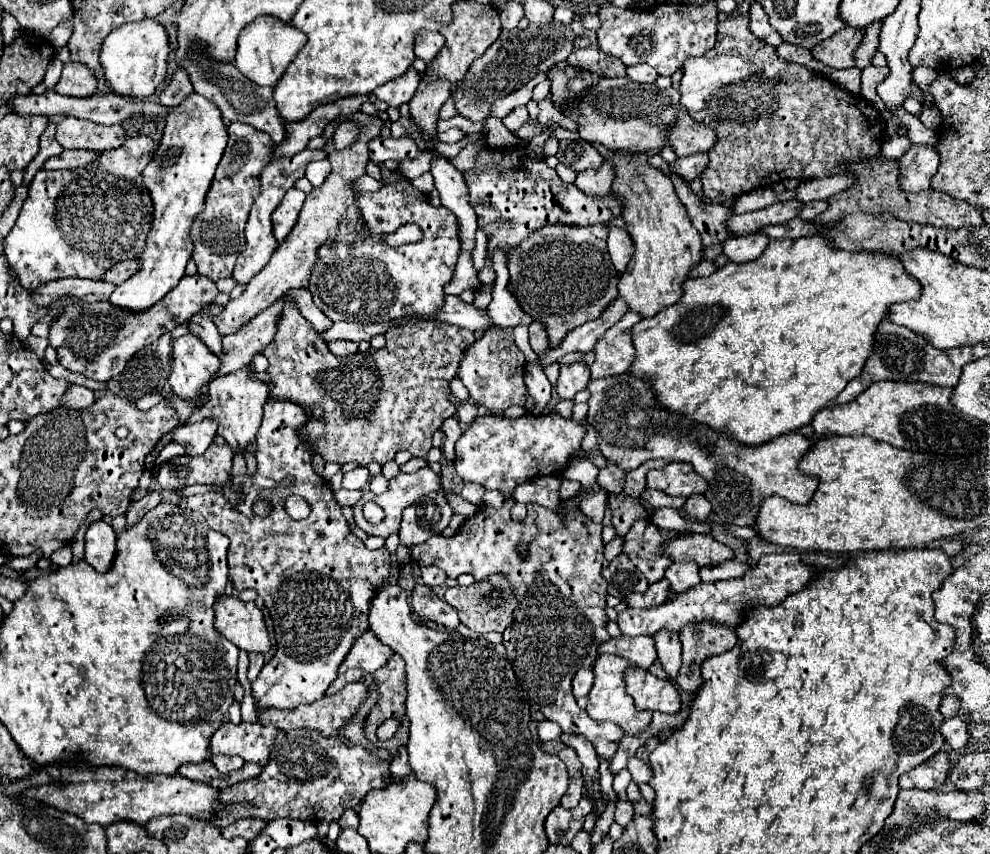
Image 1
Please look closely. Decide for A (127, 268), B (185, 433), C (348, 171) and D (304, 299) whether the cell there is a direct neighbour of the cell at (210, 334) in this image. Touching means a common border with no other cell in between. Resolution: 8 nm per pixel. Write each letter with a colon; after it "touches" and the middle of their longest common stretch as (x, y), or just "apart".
A: apart
B: apart
C: touches (216, 328)
D: apart

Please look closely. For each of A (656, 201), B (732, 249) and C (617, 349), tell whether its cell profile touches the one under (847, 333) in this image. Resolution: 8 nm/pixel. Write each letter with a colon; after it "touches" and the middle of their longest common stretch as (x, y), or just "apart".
A: touches (668, 305)
B: touches (752, 259)
C: touches (631, 342)

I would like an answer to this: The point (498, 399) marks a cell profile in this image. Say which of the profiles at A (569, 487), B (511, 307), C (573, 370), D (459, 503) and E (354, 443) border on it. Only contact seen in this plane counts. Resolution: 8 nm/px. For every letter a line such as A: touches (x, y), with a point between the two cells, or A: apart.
A: apart
B: touches (502, 327)
C: apart
D: apart
E: touches (461, 357)

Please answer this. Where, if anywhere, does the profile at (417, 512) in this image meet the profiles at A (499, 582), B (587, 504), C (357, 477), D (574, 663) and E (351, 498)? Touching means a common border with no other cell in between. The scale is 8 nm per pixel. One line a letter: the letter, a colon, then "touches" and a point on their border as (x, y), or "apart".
A: apart
B: apart
C: apart
D: touches (425, 541)
E: apart

